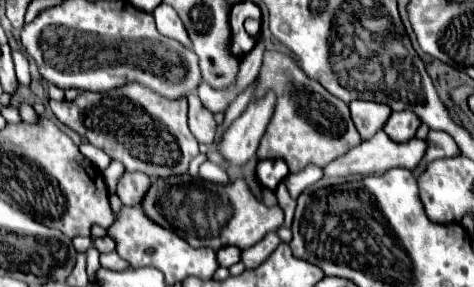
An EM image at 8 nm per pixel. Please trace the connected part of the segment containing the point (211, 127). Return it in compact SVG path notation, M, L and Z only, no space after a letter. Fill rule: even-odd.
M196 94L188 96L188 126L194 134L194 138L202 144L212 144L216 136L216 120L210 110L206 110Z

